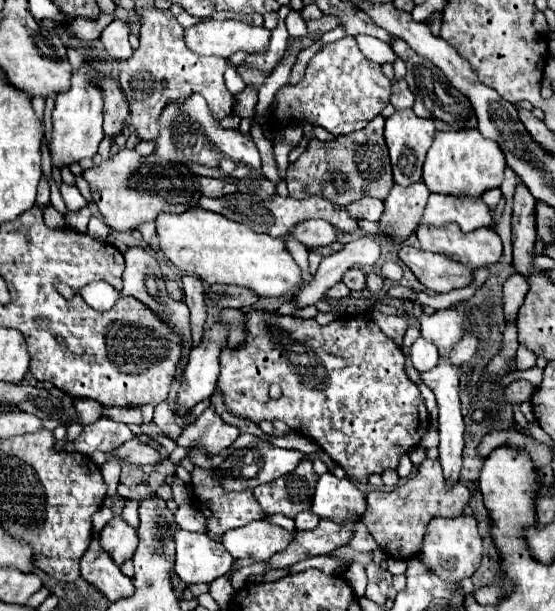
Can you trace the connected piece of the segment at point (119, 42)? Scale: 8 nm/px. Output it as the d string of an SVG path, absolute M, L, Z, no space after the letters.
M115 18L101 34L101 42L103 42L103 48L107 52L109 58L113 60L125 60L133 54L133 48L129 44L129 34L131 34L131 28L125 20L119 20Z

